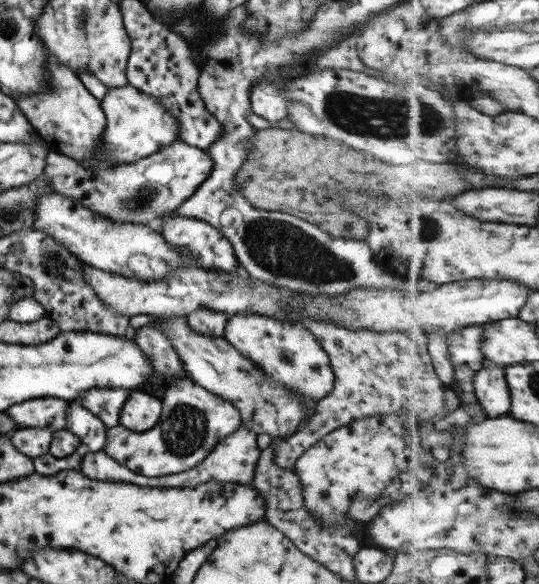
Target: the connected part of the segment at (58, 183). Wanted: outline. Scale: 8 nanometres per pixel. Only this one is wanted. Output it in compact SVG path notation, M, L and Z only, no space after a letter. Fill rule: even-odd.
M175 140L152 155L103 169L103 172L89 172L75 160L48 151L43 176L48 177L55 193L103 219L153 225L161 215L171 213L185 203L209 176L211 167L211 159L205 150Z

